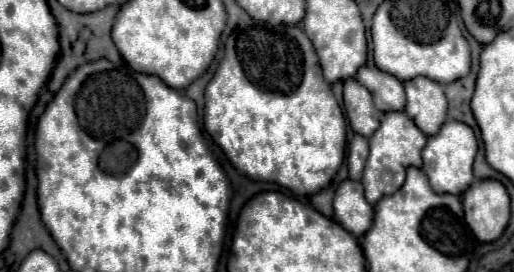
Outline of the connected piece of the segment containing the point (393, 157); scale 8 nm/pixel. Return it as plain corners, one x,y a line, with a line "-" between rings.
391,112
381,114
381,126
375,130
375,134
369,138
369,158
365,164
365,172
361,178
361,184
365,188
367,202
375,204
381,196
393,194
403,186
405,182
405,170
409,166
421,166
421,152
427,142
427,136
415,126
415,122
405,112

